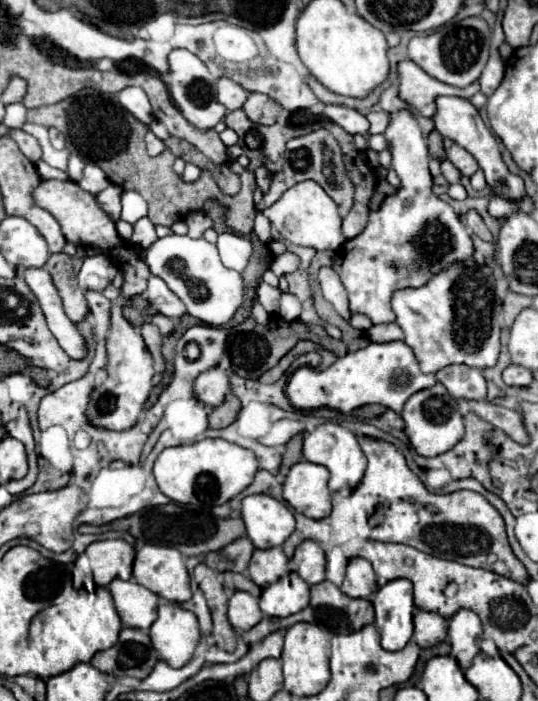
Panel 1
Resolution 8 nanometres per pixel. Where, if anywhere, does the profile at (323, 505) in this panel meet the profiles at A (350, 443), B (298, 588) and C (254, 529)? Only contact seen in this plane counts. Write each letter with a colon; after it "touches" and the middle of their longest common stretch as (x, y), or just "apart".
A: touches (324, 467)
B: apart
C: touches (288, 506)

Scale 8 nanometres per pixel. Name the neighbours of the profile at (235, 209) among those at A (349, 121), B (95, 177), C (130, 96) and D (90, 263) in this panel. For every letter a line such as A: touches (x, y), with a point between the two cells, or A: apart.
A: apart
B: touches (100, 169)
C: touches (129, 111)
D: apart

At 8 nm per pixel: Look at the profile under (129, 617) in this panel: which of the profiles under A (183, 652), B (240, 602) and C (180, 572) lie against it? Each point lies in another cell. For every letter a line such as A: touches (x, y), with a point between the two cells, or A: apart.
A: touches (156, 616)
B: apart
C: touches (147, 588)

